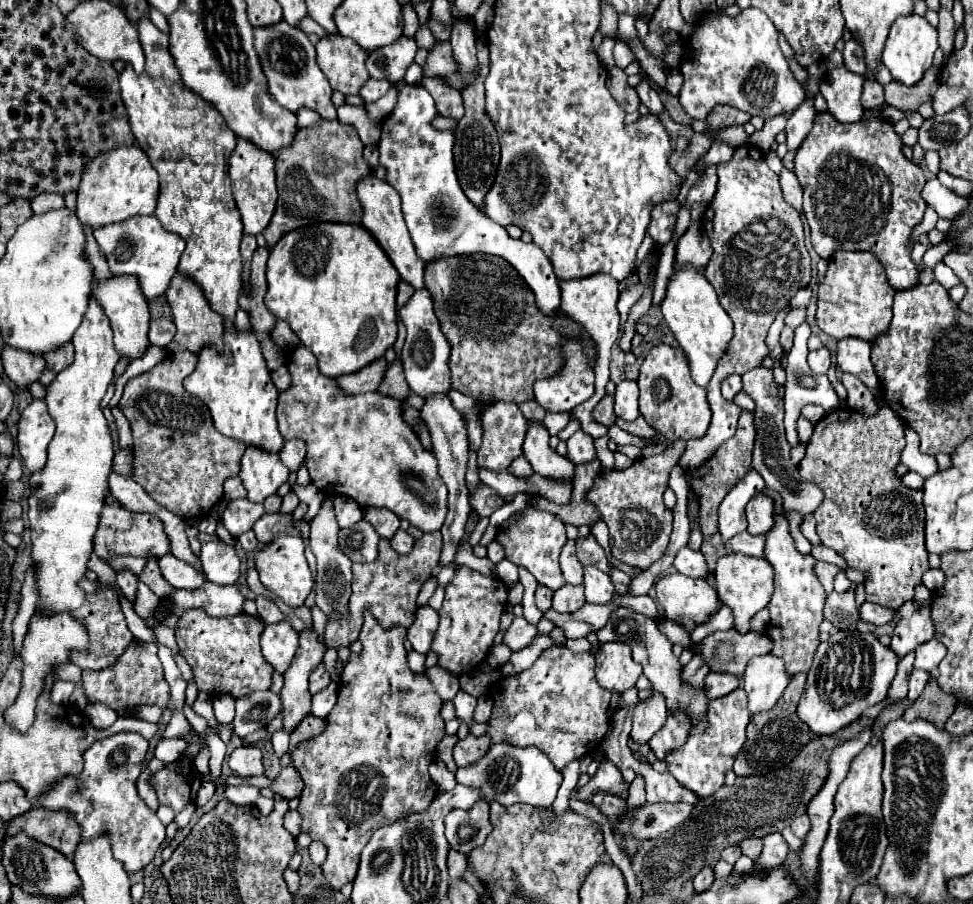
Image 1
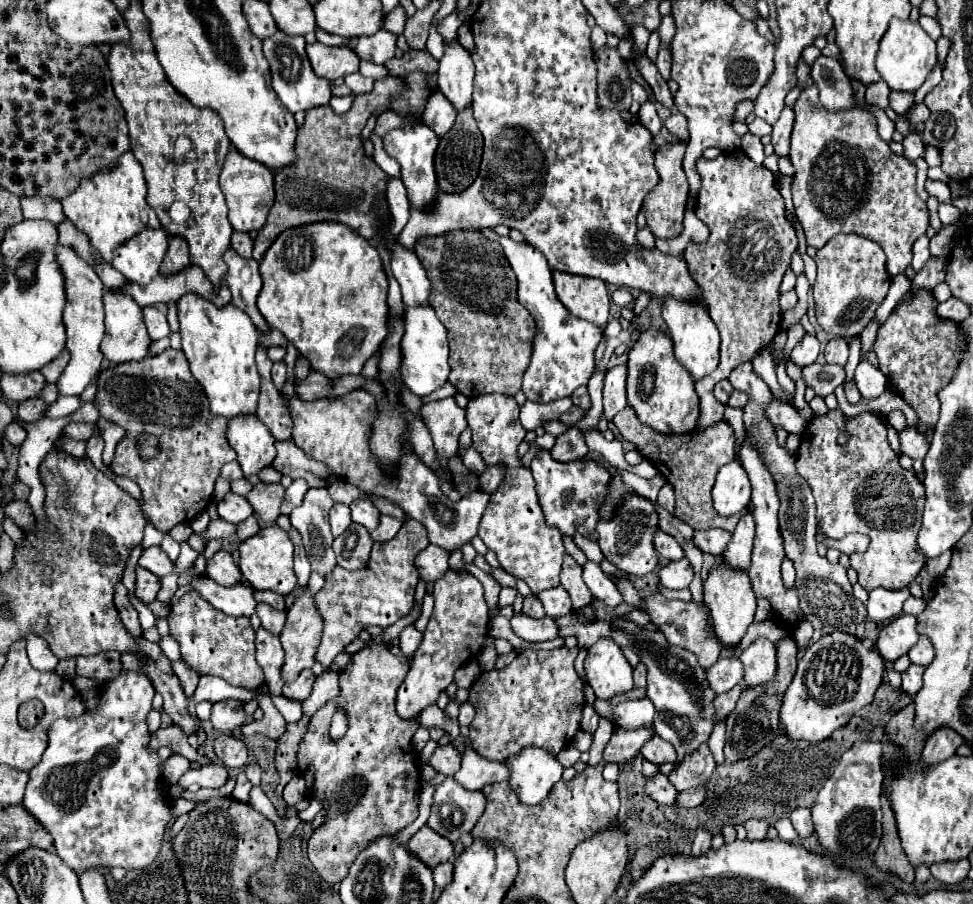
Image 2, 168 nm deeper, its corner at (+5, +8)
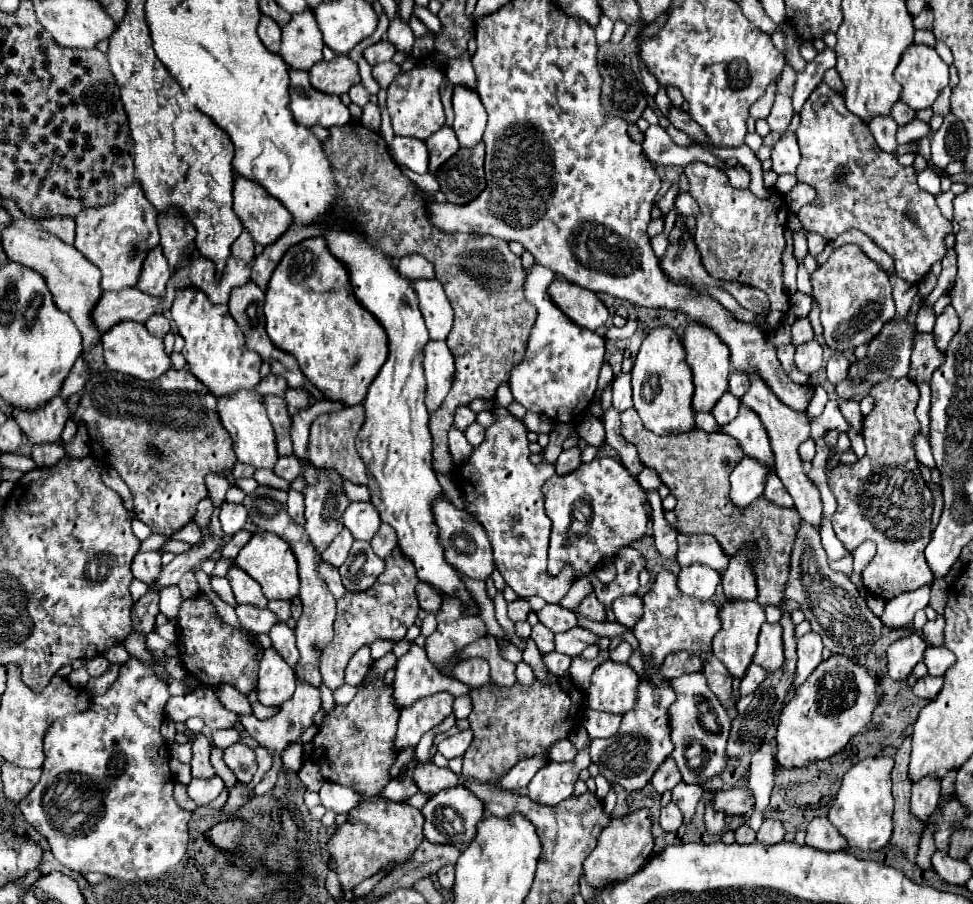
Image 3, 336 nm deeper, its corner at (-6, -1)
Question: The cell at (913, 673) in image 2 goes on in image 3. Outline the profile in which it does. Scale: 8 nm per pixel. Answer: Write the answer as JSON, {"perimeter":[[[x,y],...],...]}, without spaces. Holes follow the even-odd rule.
{"perimeter":[[[925,674],[923,678],[917,680],[917,684],[913,686],[913,692],[915,696],[919,698],[927,698],[927,700],[933,700],[943,688],[943,678],[935,678],[935,676],[929,676]]]}

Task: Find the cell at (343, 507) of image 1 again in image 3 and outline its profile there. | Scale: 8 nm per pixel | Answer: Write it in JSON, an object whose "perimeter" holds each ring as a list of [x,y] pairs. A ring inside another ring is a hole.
{"perimeter":[[[341,530],[339,536],[337,536],[337,538],[327,546],[327,550],[321,554],[321,558],[323,558],[327,564],[331,564],[333,568],[339,568],[339,566],[345,562],[351,544],[353,544],[351,532]]]}

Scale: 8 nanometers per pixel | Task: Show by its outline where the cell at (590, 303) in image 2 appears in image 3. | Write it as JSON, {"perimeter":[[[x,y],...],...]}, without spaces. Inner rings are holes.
{"perimeter":[[[557,276],[549,288],[547,288],[549,298],[553,304],[577,326],[583,326],[587,330],[597,330],[603,326],[609,318],[609,310],[603,306],[603,302],[595,296],[595,292],[581,288],[577,284],[571,284],[569,280],[563,280]]]}

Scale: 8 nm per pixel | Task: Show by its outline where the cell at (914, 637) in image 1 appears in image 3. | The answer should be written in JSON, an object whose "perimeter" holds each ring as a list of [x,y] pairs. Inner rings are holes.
{"perimeter":[[[917,632],[893,642],[887,648],[887,674],[893,680],[907,680],[915,664],[923,660],[925,648],[927,648],[927,642]]]}

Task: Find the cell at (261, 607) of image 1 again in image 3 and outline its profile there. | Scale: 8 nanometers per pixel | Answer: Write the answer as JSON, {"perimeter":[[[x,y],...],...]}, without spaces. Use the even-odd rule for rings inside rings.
{"perimeter":[[[279,622],[279,624],[275,624],[275,628],[269,632],[269,636],[271,636],[273,648],[279,652],[279,656],[295,670],[295,666],[297,666],[297,662],[299,662],[299,650],[297,650],[297,646],[295,646],[295,632],[293,632],[287,624]]]}

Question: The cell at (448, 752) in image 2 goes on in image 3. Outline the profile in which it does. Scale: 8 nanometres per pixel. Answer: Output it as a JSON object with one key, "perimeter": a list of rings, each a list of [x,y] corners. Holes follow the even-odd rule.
{"perimeter":[[[429,762],[413,770],[413,782],[421,794],[435,794],[443,788],[457,786],[459,778],[449,768],[437,768],[433,762]]]}

